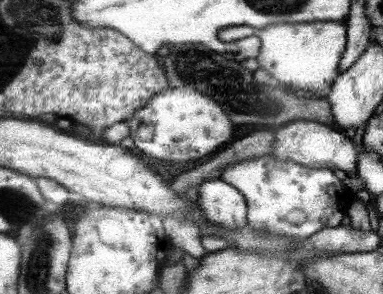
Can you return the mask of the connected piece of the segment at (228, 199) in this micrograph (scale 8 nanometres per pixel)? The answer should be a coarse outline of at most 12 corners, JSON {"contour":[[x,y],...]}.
{"contour":[[225,179],[204,181],[196,205],[212,225],[248,224],[245,195]]}

